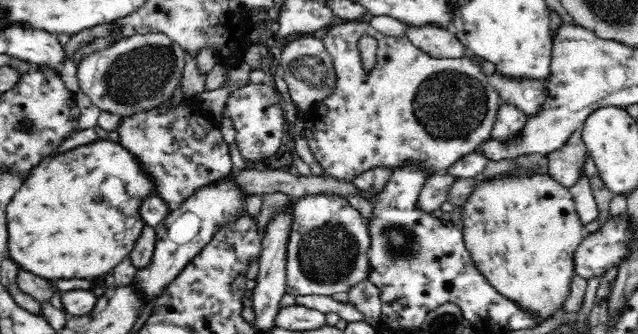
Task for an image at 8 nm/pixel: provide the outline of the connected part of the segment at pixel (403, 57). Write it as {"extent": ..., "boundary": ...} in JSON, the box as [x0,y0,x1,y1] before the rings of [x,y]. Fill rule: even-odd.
{"extent":[304,20,504,183],"boundary":[[[345,20],[326,27],[321,37],[325,48],[332,56],[336,71],[336,89],[313,111],[307,113],[304,137],[316,161],[329,177],[342,183],[351,183],[355,177],[370,169],[400,169],[400,167],[421,167],[423,173],[431,176],[446,171],[465,155],[478,150],[488,141],[496,121],[498,109],[504,103],[468,56],[456,59],[436,59],[422,53],[407,37],[386,37],[376,31],[369,22]],[[362,37],[374,37],[377,41],[374,69],[365,74],[360,58],[358,41]]]}

